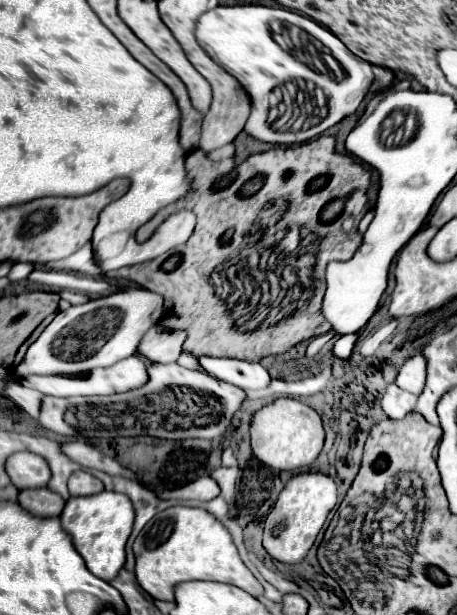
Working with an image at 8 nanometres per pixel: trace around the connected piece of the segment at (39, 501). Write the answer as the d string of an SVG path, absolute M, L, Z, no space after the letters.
M39 487L39 489L21 489L19 505L37 517L53 517L53 515L59 517L65 501L63 497L59 497L59 493L51 491L49 487Z

